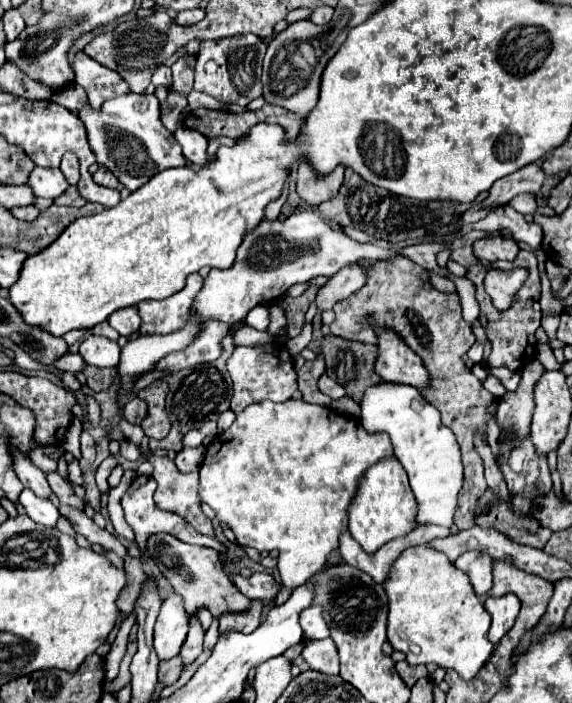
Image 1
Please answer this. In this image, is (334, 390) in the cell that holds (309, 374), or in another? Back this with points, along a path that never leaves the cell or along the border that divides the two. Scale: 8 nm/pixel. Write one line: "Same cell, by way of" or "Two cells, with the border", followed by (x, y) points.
Two cells, with the border (326, 374), (324, 374), (319, 379), (318, 388), (322, 394), (326, 395), (326, 398), (328, 398), (329, 401)

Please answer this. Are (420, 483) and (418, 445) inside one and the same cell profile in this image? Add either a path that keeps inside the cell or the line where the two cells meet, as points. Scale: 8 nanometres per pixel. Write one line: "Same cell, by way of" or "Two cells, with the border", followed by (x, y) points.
Same cell, by way of (421, 464)

